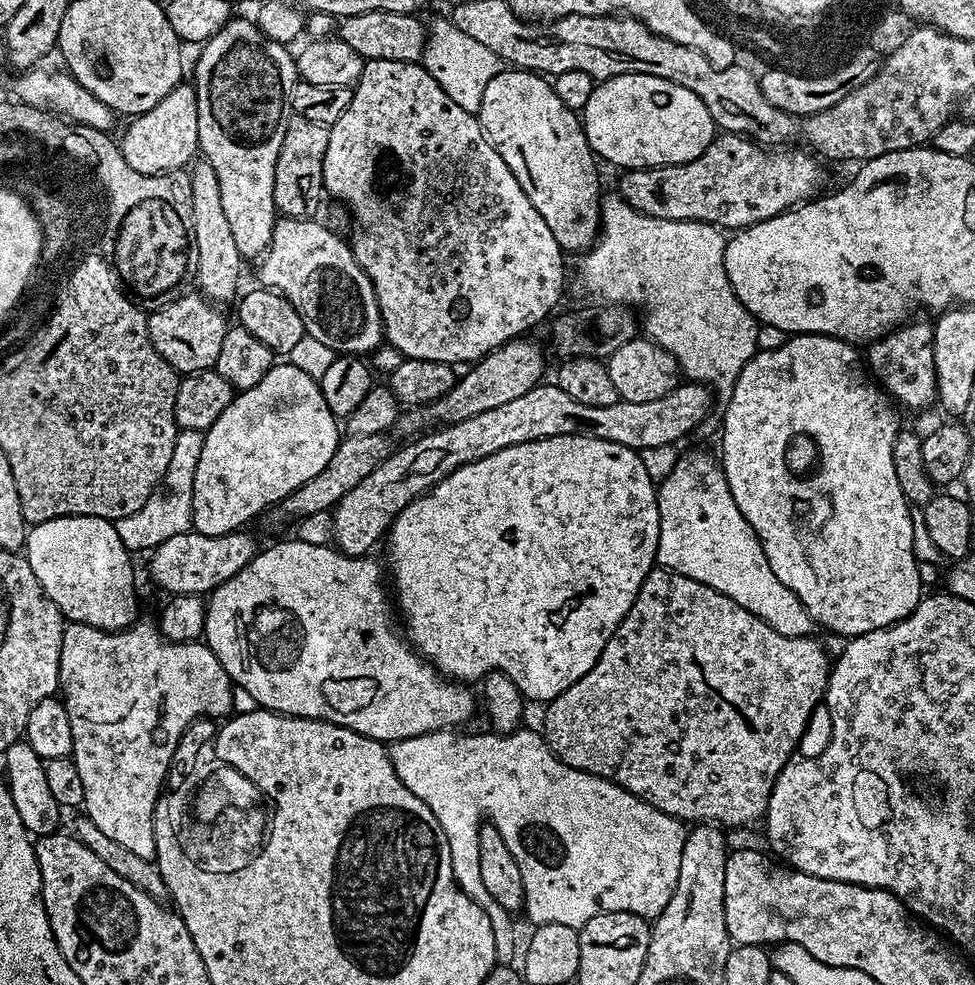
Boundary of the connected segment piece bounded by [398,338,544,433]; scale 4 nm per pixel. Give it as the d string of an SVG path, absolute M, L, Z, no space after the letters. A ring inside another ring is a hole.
M528 339L510 340L500 348L489 352L487 356L475 361L467 369L469 372L465 376L461 375L448 393L426 405L426 410L423 407L409 407L399 417L399 427L415 433L428 425L443 426L462 422L466 418L474 418L474 414L482 414L482 410L494 410L494 406L503 406L513 398L526 394L526 390L535 388L541 383L543 377L540 375L544 372L544 352L534 341ZM415 428L420 429L415 430Z

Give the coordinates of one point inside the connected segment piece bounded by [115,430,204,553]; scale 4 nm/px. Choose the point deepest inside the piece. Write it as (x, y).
(168, 511)

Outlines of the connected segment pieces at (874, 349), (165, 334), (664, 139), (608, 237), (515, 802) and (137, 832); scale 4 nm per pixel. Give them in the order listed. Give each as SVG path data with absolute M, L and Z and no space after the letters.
M924 320L905 322L887 336L873 340L867 345L866 364L875 383L897 405L924 410L928 403L936 400L936 371L934 370L934 350L932 349L933 325Z
M199 294L180 296L169 304L161 306L157 312L148 312L150 342L158 354L178 374L207 372L215 369L218 350L222 350L222 338L226 321L219 307Z
M650 74L599 81L592 89L590 102L586 102L582 123L593 153L601 161L617 164L620 170L685 164L703 154L718 135L710 110L698 94Z
M612 194L612 196L605 195L603 197L600 206L600 222L599 239L597 239L596 243L587 249L582 256L584 261L580 264L580 272L584 275L585 282L588 283L594 291L601 292L601 294L605 296L603 298L605 301L619 302L625 306L644 304L645 310L648 311L647 335L655 344L661 344L667 352L672 354L677 364L680 365L681 373L730 371L728 376L708 374L702 378L703 383L714 387L717 403L722 406L727 405L733 396L733 388L737 384L739 369L744 368L748 359L755 356L758 351L758 345L756 345L756 328L758 329L758 321L755 316L751 316L751 314L748 313L746 306L742 306L742 302L736 297L736 292L732 289L728 281L726 266L724 265L725 233L721 231L717 225L703 224L701 220L663 220L662 218L654 218L653 216L636 212L619 194Z
M528 726L521 727L508 735L489 734L490 736L455 736L457 733L452 730L441 730L438 732L427 732L418 734L414 738L405 740L393 740L388 748L388 756L392 759L394 770L398 778L438 818L438 826L442 826L442 834L446 834L446 842L450 846L450 862L454 870L456 885L467 889L468 872L470 876L470 836L468 840L468 816L476 816L479 812L485 812L487 819L502 834L502 842L510 846L510 854L514 854L514 862L518 862L518 870L522 870L522 886L524 887L523 911L533 920L533 925L561 924L570 926L577 930L583 928L590 918L594 918L599 912L629 912L630 914L647 913L648 904L652 904L653 913L660 913L670 902L674 894L674 886L678 882L678 866L682 866L682 846L686 835L686 828L681 821L674 819L670 814L658 810L640 800L634 794L630 794L622 786L618 786L609 780L603 780L601 776L595 776L582 770L574 770L566 766L559 758L552 755L543 735L539 731L531 732Z
M134 622L128 628L121 628L119 632L107 632L94 626L69 623L62 634L58 692L63 699L66 714L70 718L70 734L74 738L71 758L78 766L78 775L81 776L82 787L86 790L86 798L82 805L83 811L88 819L94 822L94 826L98 826L98 830L102 830L102 834L114 838L114 842L118 842L118 846L126 846L126 850L138 854L138 858L155 861L156 835L154 834L154 826L158 811L156 803L160 800L160 791L165 791L166 788L168 768L172 765L174 758L174 746L178 746L178 738L182 738L182 734L186 730L186 726L190 726L190 722L205 718L224 718L233 711L231 708L234 685L232 679L226 674L222 662L218 662L218 658L208 649L207 644L203 642L171 644L170 641L161 636L160 629L155 623L140 623Z

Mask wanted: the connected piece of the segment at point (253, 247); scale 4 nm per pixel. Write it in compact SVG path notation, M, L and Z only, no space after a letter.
M233 18L199 49L196 69L190 83L198 98L198 142L203 159L214 166L218 174L218 190L222 190L222 210L230 221L234 243L241 257L259 257L268 247L273 226L278 219L274 202L274 166L278 162L278 150L282 150L282 138L289 115L288 95L297 82L296 57L285 45L272 40L264 33L255 19Z

